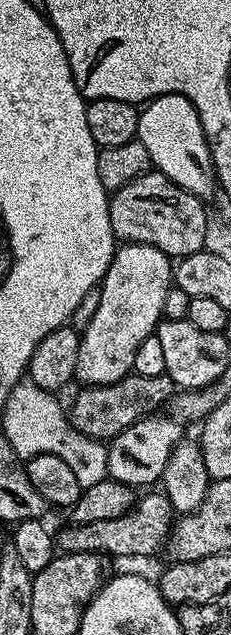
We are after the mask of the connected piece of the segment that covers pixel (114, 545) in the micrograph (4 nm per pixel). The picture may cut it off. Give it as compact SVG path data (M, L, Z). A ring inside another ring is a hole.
M150 490L147 496L139 495L136 506L120 518L107 518L104 522L91 524L67 523L67 528L57 529L56 544L63 553L96 552L110 556L154 556L167 547L170 529L176 519L165 492Z

